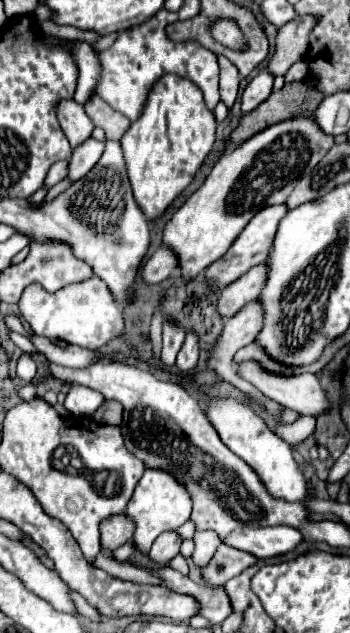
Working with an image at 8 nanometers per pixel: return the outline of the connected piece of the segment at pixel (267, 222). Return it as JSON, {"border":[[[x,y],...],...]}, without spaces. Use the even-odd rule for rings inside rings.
{"border":[[[276,204],[276,206],[266,206],[264,210],[260,210],[250,222],[248,226],[242,230],[242,234],[236,238],[236,242],[230,246],[230,250],[226,252],[224,258],[216,260],[216,264],[212,264],[208,270],[206,270],[206,278],[210,282],[210,286],[214,290],[222,290],[224,286],[228,286],[230,282],[234,282],[236,278],[240,278],[244,272],[248,272],[252,266],[260,264],[266,260],[266,256],[272,252],[272,244],[274,244],[274,236],[276,236],[276,230],[278,230],[278,224],[280,220],[286,216],[288,212],[288,206],[286,204]]]}

